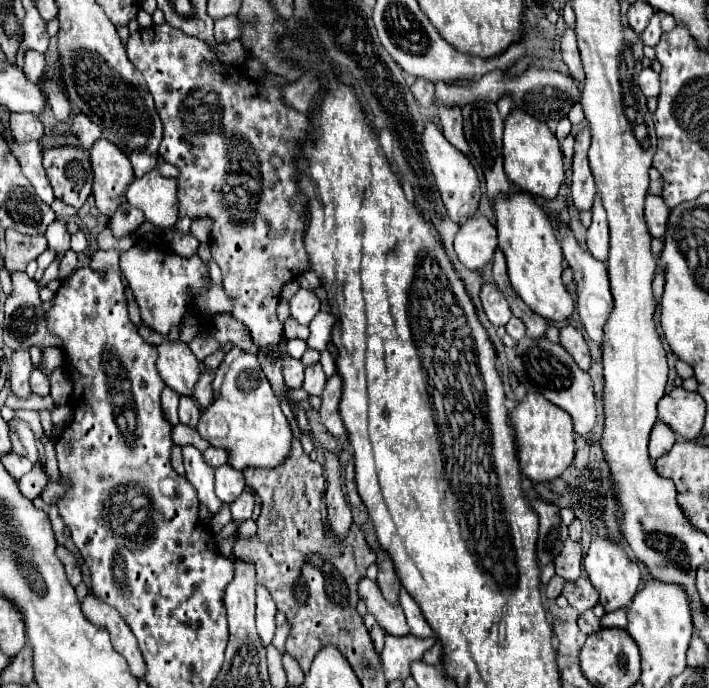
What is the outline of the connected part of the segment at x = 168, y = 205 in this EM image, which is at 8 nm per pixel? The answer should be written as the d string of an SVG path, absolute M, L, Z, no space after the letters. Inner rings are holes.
M158 170L136 178L126 190L130 204L144 210L146 220L158 228L170 228L178 222L178 180L166 178Z

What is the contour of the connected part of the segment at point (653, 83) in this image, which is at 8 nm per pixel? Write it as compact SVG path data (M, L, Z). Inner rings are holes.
M644 68L640 72L640 90L644 92L644 96L658 96L660 92L660 78L652 68Z

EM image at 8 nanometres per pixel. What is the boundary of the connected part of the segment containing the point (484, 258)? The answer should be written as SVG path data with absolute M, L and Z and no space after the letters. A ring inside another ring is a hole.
M476 214L470 220L466 220L466 224L460 226L454 238L454 250L458 254L458 260L470 270L486 266L494 258L496 246L496 226L482 214Z

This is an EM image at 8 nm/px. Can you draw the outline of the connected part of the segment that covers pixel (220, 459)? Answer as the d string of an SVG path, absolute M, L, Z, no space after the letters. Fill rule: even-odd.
M208 446L206 450L204 450L204 460L206 460L206 464L210 464L212 468L218 468L218 466L222 466L222 464L226 464L226 452L222 450L222 448L214 448L214 446Z

